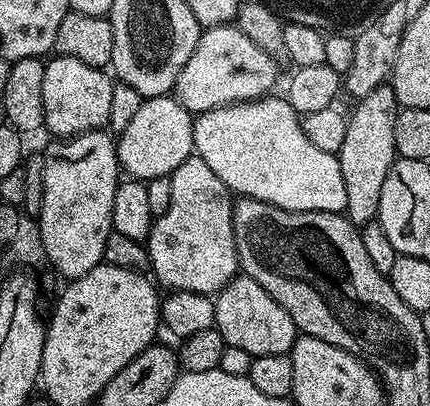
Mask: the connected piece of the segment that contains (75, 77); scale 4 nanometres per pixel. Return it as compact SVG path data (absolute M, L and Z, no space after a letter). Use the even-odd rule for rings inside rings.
M57 55L50 58L43 73L44 130L50 131L53 137L72 137L102 130L111 117L111 89L114 84L114 80L105 74L102 68L83 65L83 61L75 61L75 57Z

